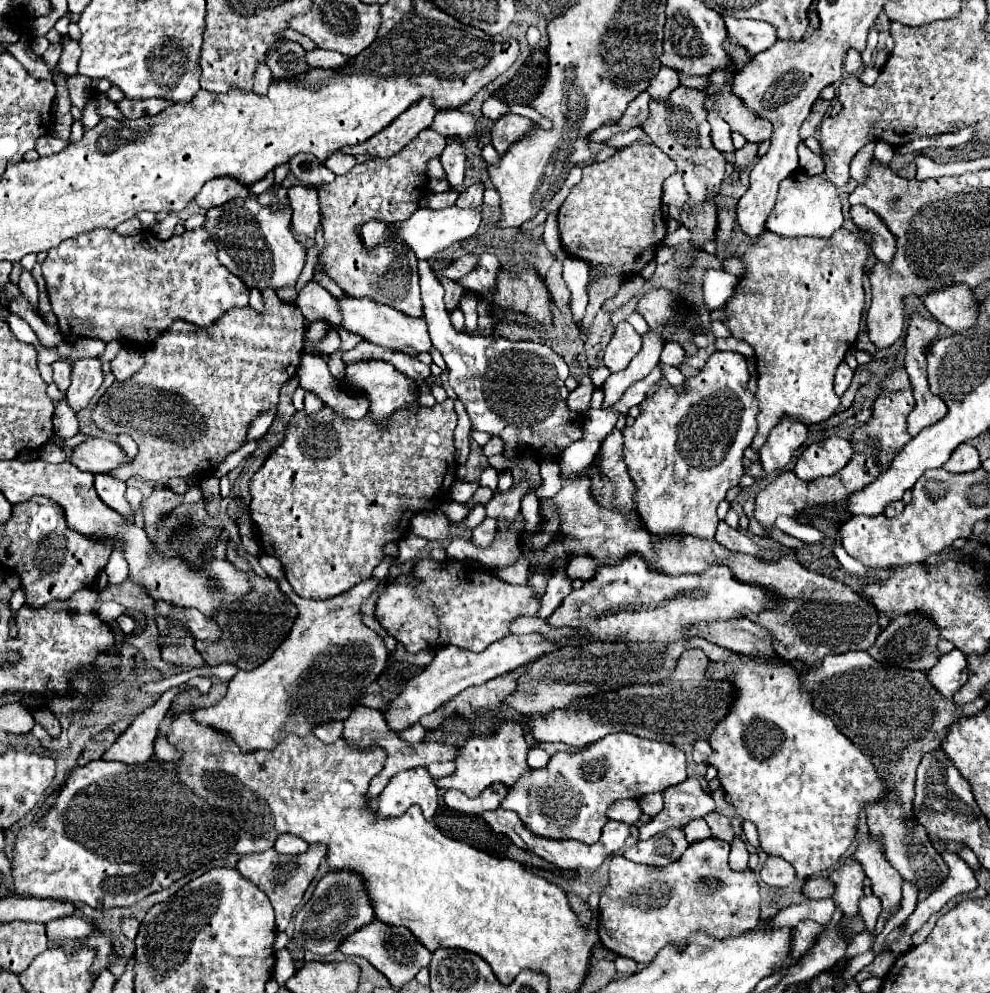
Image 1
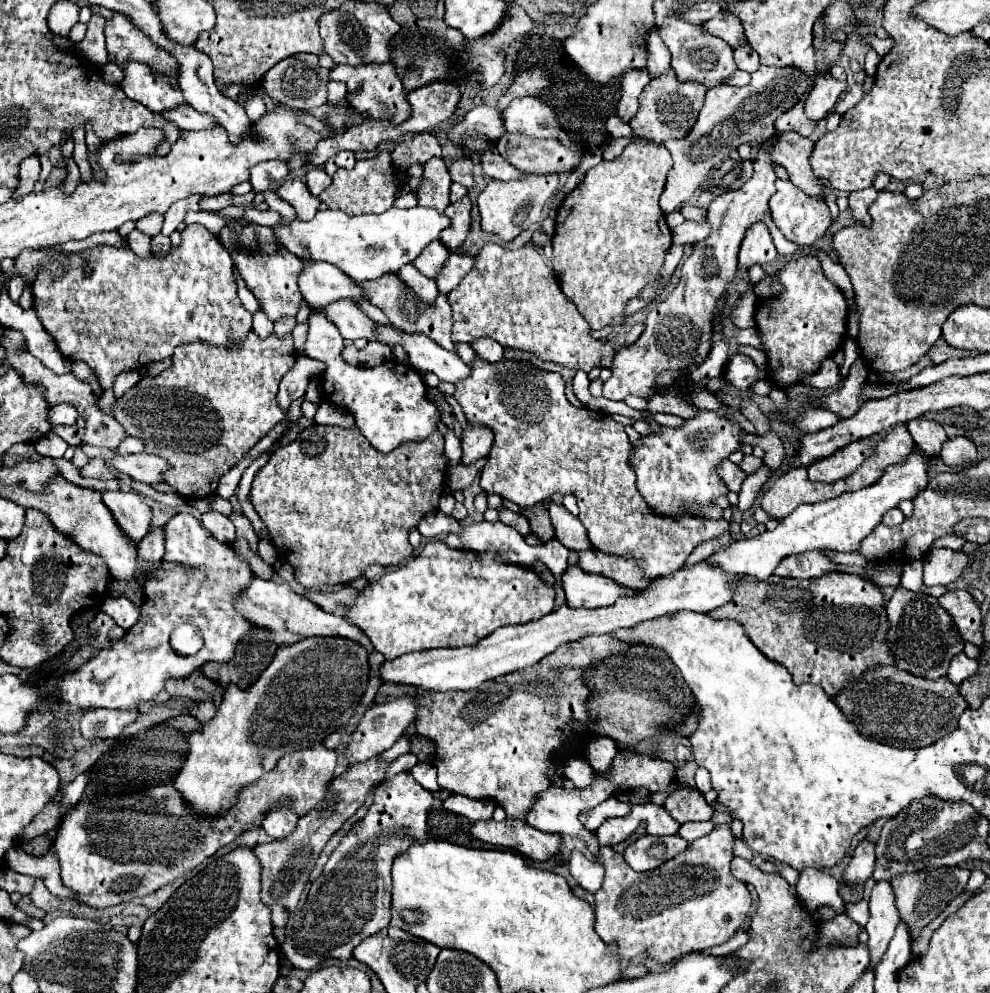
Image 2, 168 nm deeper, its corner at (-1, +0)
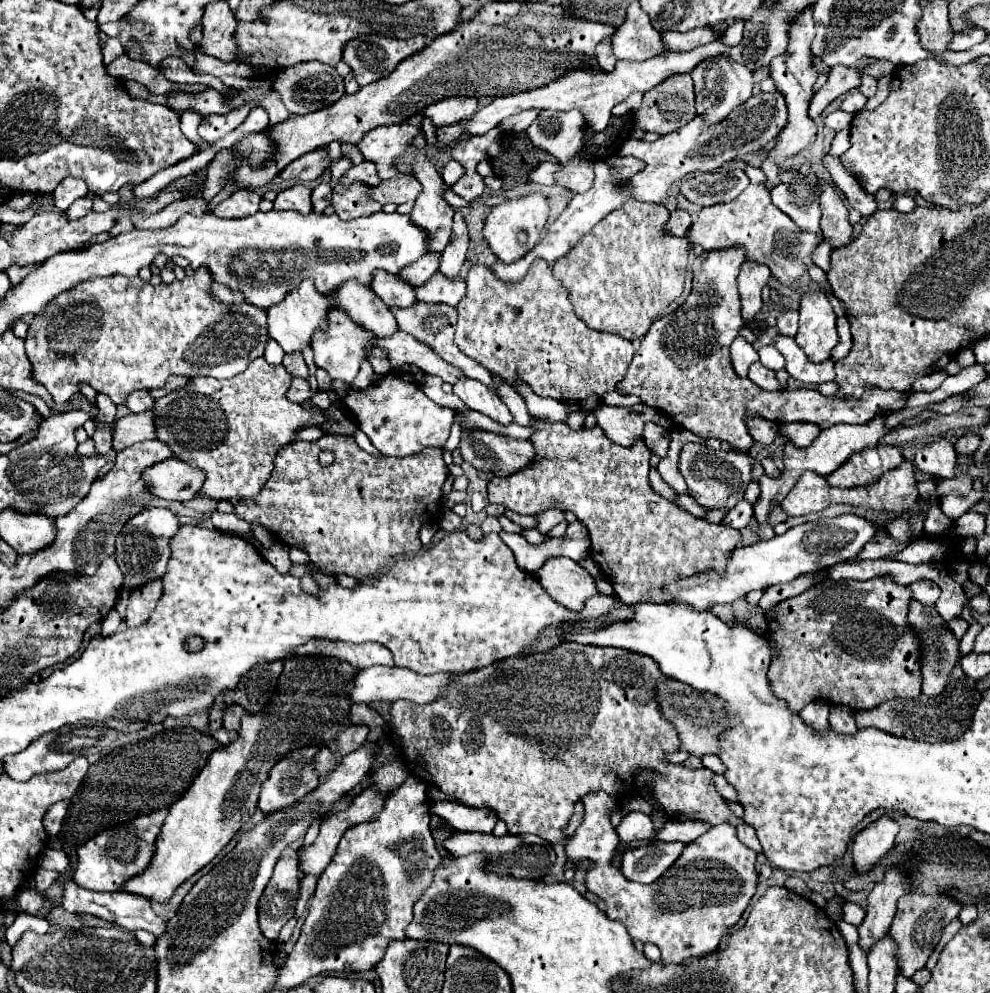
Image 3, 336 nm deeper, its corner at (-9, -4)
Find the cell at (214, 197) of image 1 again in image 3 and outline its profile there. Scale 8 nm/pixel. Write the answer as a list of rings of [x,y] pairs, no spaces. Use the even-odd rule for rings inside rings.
[[[241,189],[241,191],[235,191],[223,203],[219,203],[211,213],[217,217],[225,217],[225,219],[247,217],[247,215],[253,215],[259,211],[259,201],[261,201],[259,193],[255,193],[251,189]]]

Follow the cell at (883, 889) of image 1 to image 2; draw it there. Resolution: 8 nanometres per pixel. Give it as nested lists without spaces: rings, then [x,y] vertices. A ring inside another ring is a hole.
[[[879,881],[873,887],[871,899],[869,899],[869,911],[871,917],[865,925],[867,933],[869,933],[869,969],[875,969],[875,965],[879,965],[883,953],[887,951],[887,945],[891,943],[891,937],[895,935],[895,925],[899,923],[899,911],[895,909],[893,903],[893,889],[887,881]]]

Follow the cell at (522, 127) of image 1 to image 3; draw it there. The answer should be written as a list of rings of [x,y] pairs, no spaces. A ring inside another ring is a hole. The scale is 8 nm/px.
[[[583,159],[581,163],[573,163],[573,161],[571,163],[565,163],[561,167],[561,171],[555,173],[557,185],[567,187],[573,193],[585,193],[587,189],[591,189],[593,179],[595,179],[593,163],[587,161],[587,159]]]

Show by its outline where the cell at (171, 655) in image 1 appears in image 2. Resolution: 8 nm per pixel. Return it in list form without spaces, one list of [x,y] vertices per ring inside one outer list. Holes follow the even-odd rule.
[[[201,671],[191,675],[185,681],[167,681],[165,685],[171,699],[185,697],[191,701],[203,701],[203,699],[223,699],[223,687],[211,683],[207,677],[203,677]]]

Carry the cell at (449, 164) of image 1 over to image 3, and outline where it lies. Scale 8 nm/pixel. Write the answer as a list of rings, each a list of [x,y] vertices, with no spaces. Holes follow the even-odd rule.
[[[413,115],[409,119],[405,119],[403,123],[407,125],[414,125],[419,127],[419,135],[413,139],[413,151],[415,151],[415,161],[413,161],[413,173],[417,177],[417,181],[423,185],[417,201],[415,201],[415,207],[411,211],[411,219],[417,223],[417,225],[423,225],[425,229],[431,229],[431,251],[443,251],[445,245],[449,243],[449,235],[451,235],[451,225],[453,225],[453,207],[445,201],[445,191],[449,189],[447,183],[443,181],[441,173],[437,171],[433,159],[427,155],[427,141],[421,127],[423,125],[423,115]]]

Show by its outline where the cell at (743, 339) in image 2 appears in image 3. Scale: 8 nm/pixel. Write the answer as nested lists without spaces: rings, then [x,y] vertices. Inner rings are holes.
[[[765,345],[759,349],[759,361],[773,371],[779,371],[785,367],[785,357],[773,345]]]

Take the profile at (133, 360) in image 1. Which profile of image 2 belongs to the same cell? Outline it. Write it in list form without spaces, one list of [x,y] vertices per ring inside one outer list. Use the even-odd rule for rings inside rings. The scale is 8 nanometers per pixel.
[[[139,371],[121,373],[121,375],[115,379],[115,383],[113,383],[113,393],[115,393],[115,397],[119,399],[123,393],[127,393],[127,389],[135,387],[139,379],[141,379],[141,373],[139,373]]]

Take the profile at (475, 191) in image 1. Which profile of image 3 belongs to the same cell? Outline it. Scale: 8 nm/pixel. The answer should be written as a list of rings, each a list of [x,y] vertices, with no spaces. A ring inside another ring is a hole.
[[[457,211],[457,213],[455,213],[455,219],[453,219],[451,241],[449,241],[449,245],[445,247],[445,251],[441,253],[441,265],[439,265],[439,271],[445,273],[447,277],[457,277],[461,265],[465,263],[467,247],[469,247],[467,225],[465,225],[463,215]]]

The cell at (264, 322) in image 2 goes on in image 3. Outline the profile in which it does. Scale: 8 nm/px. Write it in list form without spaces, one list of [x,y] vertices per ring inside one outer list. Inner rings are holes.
[[[269,339],[267,341],[267,347],[265,347],[265,359],[269,363],[281,363],[283,361],[283,355],[285,355],[285,351],[281,349],[281,345],[275,339]]]

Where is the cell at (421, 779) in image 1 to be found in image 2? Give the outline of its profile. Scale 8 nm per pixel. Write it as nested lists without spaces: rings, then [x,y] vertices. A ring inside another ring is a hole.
[[[403,771],[389,777],[379,787],[375,787],[373,803],[367,815],[353,825],[353,829],[341,839],[337,849],[331,853],[323,867],[323,873],[311,883],[303,911],[297,911],[293,921],[293,933],[287,935],[283,951],[295,969],[311,971],[325,959],[351,959],[353,949],[365,939],[391,921],[391,865],[399,853],[405,853],[415,841],[427,841],[427,811],[433,805],[433,793],[423,789],[411,773]]]

